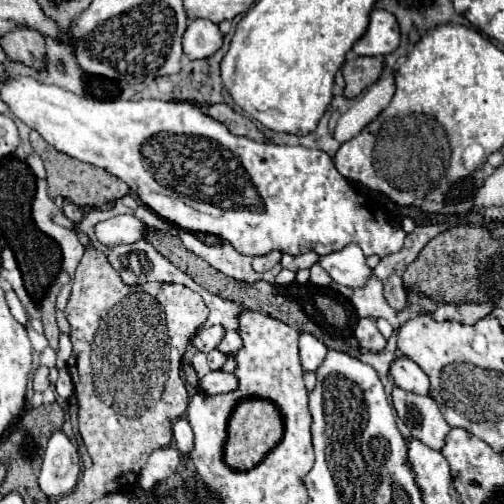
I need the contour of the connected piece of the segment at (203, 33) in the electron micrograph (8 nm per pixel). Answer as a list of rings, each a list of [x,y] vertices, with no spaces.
[[[191,20],[183,34],[183,52],[189,60],[209,58],[223,44],[223,34],[209,20]]]

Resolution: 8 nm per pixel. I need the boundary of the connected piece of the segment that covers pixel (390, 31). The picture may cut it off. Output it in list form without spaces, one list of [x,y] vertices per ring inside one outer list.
[[[373,10],[365,34],[353,44],[357,56],[385,56],[399,46],[399,24],[387,10]]]

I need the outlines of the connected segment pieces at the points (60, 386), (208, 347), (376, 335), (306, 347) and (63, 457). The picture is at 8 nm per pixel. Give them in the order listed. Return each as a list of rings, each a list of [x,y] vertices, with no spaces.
[[[67,372],[59,374],[59,380],[57,380],[55,386],[57,386],[59,396],[71,396],[71,392],[73,392],[73,384],[71,384],[71,378],[69,378]]]
[[[211,326],[211,328],[203,328],[201,332],[197,332],[195,336],[195,346],[201,352],[211,352],[213,348],[219,346],[221,338],[225,336],[225,328],[223,326]]]
[[[361,318],[355,326],[355,338],[359,340],[359,344],[363,348],[369,348],[371,352],[377,352],[385,346],[385,338],[381,336],[381,332],[375,326],[375,320],[371,318]]]
[[[301,334],[299,336],[299,354],[301,354],[303,370],[305,372],[315,372],[317,366],[321,366],[321,362],[325,360],[327,346],[311,334]]]
[[[55,432],[49,438],[47,450],[43,454],[43,468],[39,474],[39,488],[47,496],[69,494],[79,480],[81,458],[75,444],[63,434]]]

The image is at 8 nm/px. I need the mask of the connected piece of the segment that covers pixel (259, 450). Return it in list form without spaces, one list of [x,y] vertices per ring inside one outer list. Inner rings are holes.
[[[245,398],[241,400],[229,418],[227,442],[223,450],[223,460],[233,470],[249,470],[257,466],[263,456],[283,438],[283,418],[277,406],[263,398]]]

